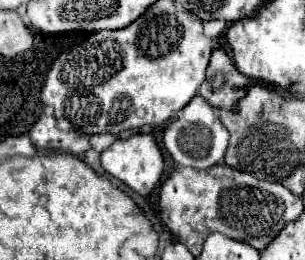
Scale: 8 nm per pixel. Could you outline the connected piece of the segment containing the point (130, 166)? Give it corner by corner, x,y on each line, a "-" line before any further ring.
136,133
130,139
116,139
108,149
102,151
100,163
106,173
120,179
124,185
128,185
132,191
140,195
148,195
156,187
156,183
162,177
162,169
164,169
164,157
154,137
148,133

